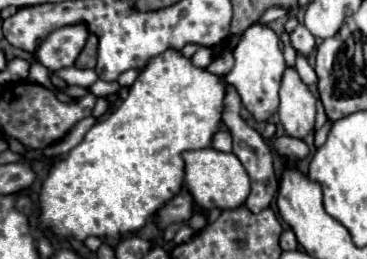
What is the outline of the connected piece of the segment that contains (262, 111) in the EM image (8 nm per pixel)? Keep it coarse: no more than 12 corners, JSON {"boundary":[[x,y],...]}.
{"boundary":[[254,23],[224,79],[254,119],[278,109],[280,37]]}

